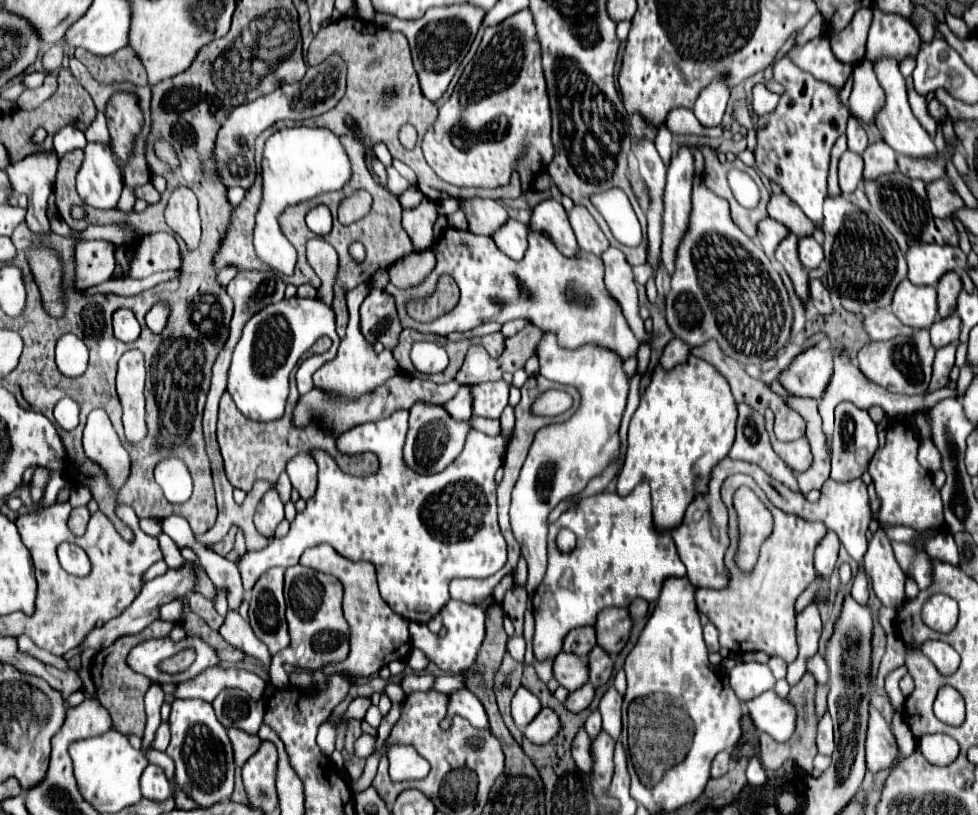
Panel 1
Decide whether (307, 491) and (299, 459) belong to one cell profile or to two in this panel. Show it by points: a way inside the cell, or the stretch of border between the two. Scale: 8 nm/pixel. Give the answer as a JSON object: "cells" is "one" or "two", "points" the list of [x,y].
{"cells":"one","points":[[304,475]]}

